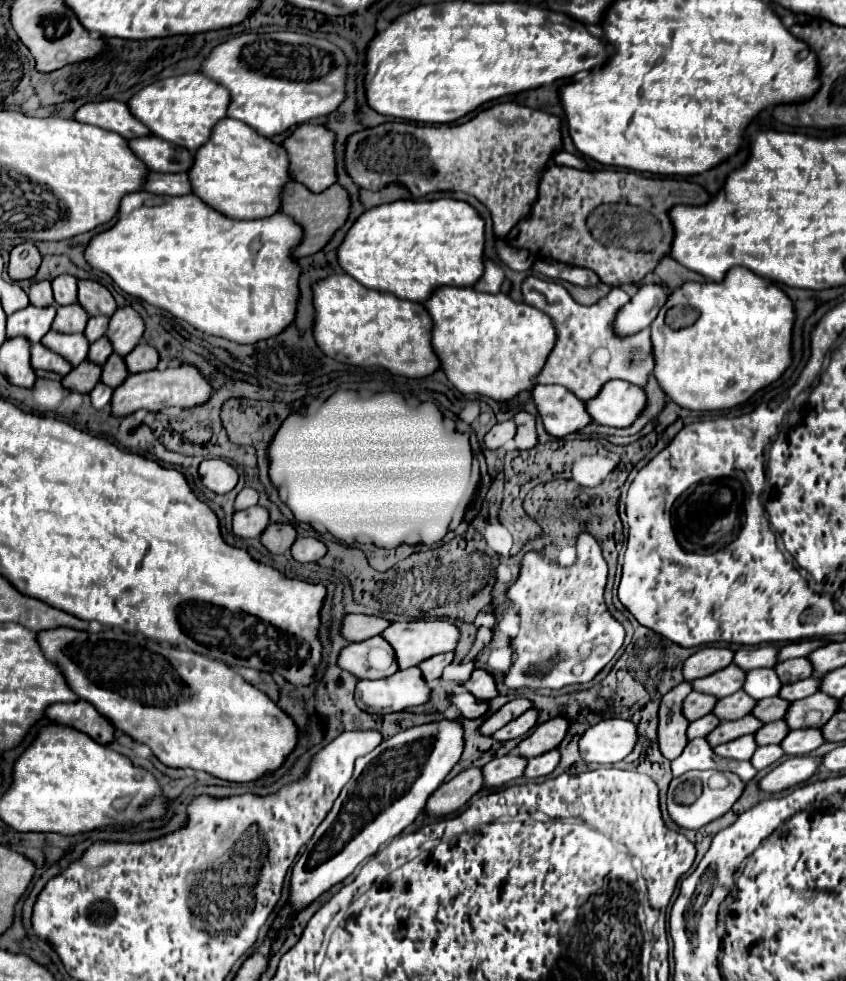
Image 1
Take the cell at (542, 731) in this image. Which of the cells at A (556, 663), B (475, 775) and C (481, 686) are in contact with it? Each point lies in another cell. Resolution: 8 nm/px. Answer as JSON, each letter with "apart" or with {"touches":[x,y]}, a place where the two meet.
{"A":"apart","B":"apart","C":"apart"}

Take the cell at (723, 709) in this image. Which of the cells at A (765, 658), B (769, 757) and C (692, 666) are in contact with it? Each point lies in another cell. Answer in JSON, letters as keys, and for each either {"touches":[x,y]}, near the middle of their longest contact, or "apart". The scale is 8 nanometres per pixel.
{"A":"apart","B":"apart","C":"apart"}

